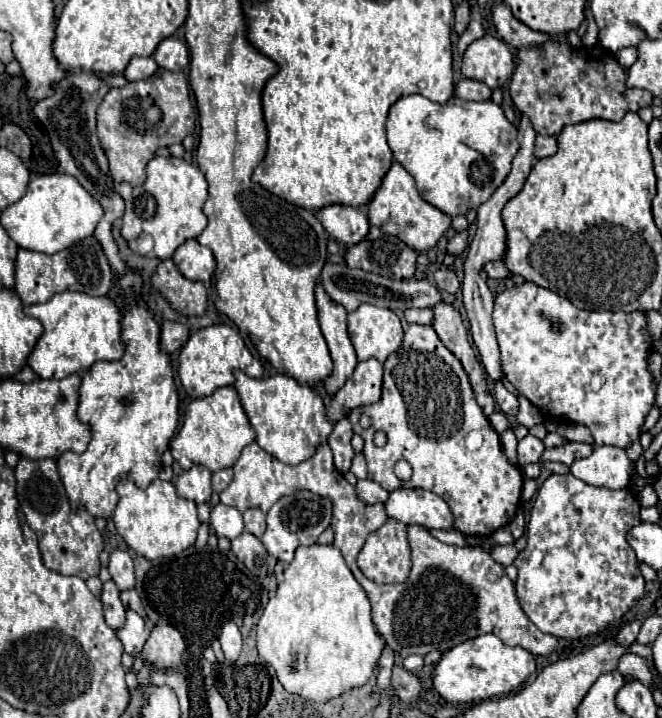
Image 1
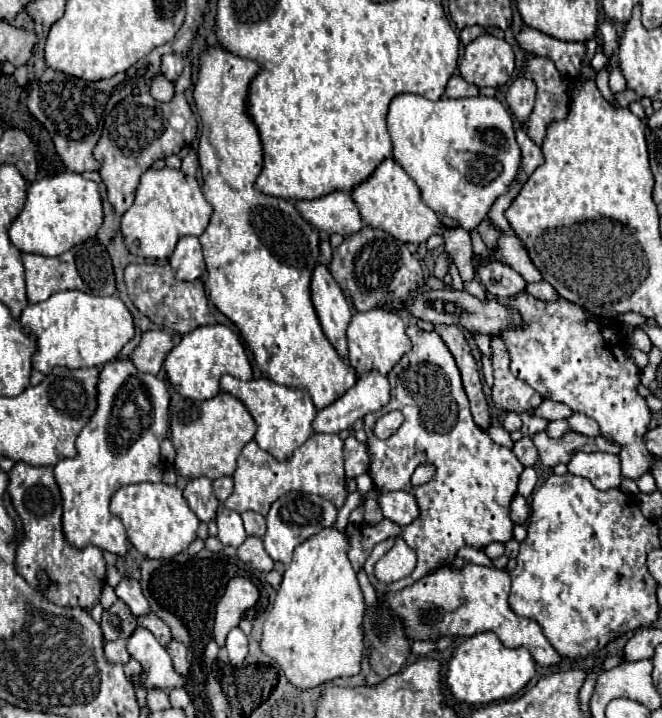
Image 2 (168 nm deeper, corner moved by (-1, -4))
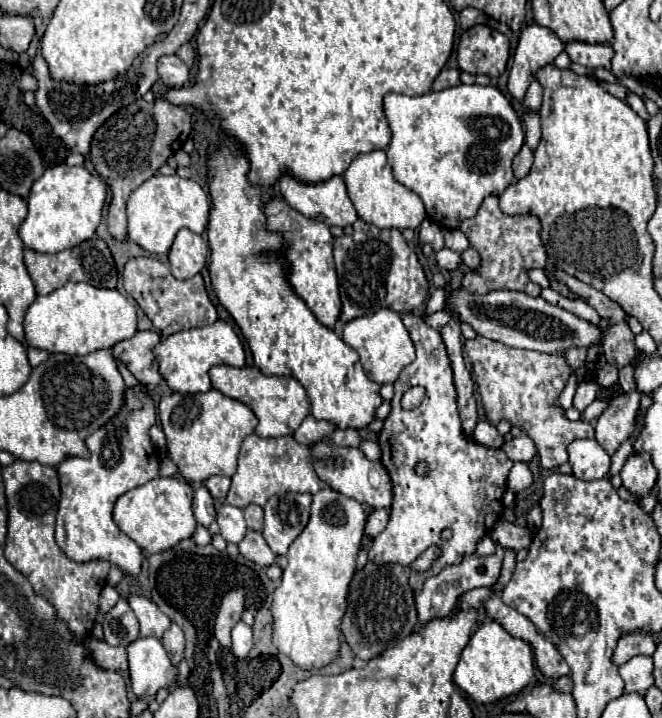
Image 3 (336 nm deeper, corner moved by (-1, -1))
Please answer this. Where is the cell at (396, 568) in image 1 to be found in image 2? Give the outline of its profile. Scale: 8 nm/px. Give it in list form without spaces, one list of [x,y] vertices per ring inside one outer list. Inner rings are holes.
[[[416,325],[406,327],[406,335],[412,339],[412,351],[404,355],[388,375],[392,399],[380,411],[364,417],[364,431],[372,453],[370,477],[374,485],[382,491],[408,491],[416,499],[420,515],[410,525],[404,525],[398,537],[414,549],[418,563],[408,577],[390,585],[380,583],[374,577],[374,565],[394,547],[396,537],[380,541],[364,565],[370,583],[380,593],[400,591],[438,567],[450,565],[456,551],[464,545],[484,549],[492,541],[506,543],[512,539],[514,525],[510,521],[510,501],[516,495],[520,471],[524,469],[508,447],[496,445],[486,431],[472,421],[460,371],[440,335],[436,331],[426,333]],[[394,409],[404,413],[404,423],[388,439],[378,439],[374,435],[374,423]],[[422,461],[432,461],[436,465],[436,475],[426,485],[412,485],[410,475]]]

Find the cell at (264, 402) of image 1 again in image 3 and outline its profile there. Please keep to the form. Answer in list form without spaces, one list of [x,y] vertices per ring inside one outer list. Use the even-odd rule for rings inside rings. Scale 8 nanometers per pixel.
[[[212,366],[210,380],[216,390],[224,396],[236,398],[244,402],[258,418],[256,434],[260,438],[276,438],[292,434],[302,420],[310,414],[310,404],[306,398],[306,390],[296,378],[280,378],[280,376],[264,376],[258,368],[232,368],[232,366]]]

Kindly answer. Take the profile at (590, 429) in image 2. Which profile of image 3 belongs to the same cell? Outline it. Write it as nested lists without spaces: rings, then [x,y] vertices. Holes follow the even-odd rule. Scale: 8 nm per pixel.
[[[620,394],[596,420],[596,440],[612,456],[618,446],[630,438],[636,424],[636,412],[640,406],[640,394]]]

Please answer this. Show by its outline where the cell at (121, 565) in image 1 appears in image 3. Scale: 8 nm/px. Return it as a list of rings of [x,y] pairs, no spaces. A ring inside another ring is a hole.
[[[128,594],[126,602],[130,604],[140,622],[140,636],[162,638],[162,634],[170,626],[170,618],[164,612],[160,612],[160,608],[152,600],[140,594]]]

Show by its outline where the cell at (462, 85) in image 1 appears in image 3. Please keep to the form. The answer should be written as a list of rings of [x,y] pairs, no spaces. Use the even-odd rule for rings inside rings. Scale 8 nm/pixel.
[[[444,68],[440,72],[440,76],[434,80],[434,86],[432,90],[444,90],[444,88],[452,88],[456,84],[462,84],[460,82],[460,70],[454,70],[454,68]]]

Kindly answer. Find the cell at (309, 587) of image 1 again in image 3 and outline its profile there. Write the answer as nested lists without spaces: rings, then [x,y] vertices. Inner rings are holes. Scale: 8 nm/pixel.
[[[326,488],[314,494],[310,522],[304,532],[290,544],[288,566],[284,568],[282,582],[276,588],[272,602],[272,644],[298,668],[318,670],[336,660],[336,652],[340,650],[342,642],[340,620],[344,618],[344,612],[348,608],[348,584],[352,582],[352,576],[356,572],[356,556],[360,550],[360,540],[364,536],[364,526],[366,512],[362,504],[356,500],[348,500],[348,496],[342,496],[336,490]]]

